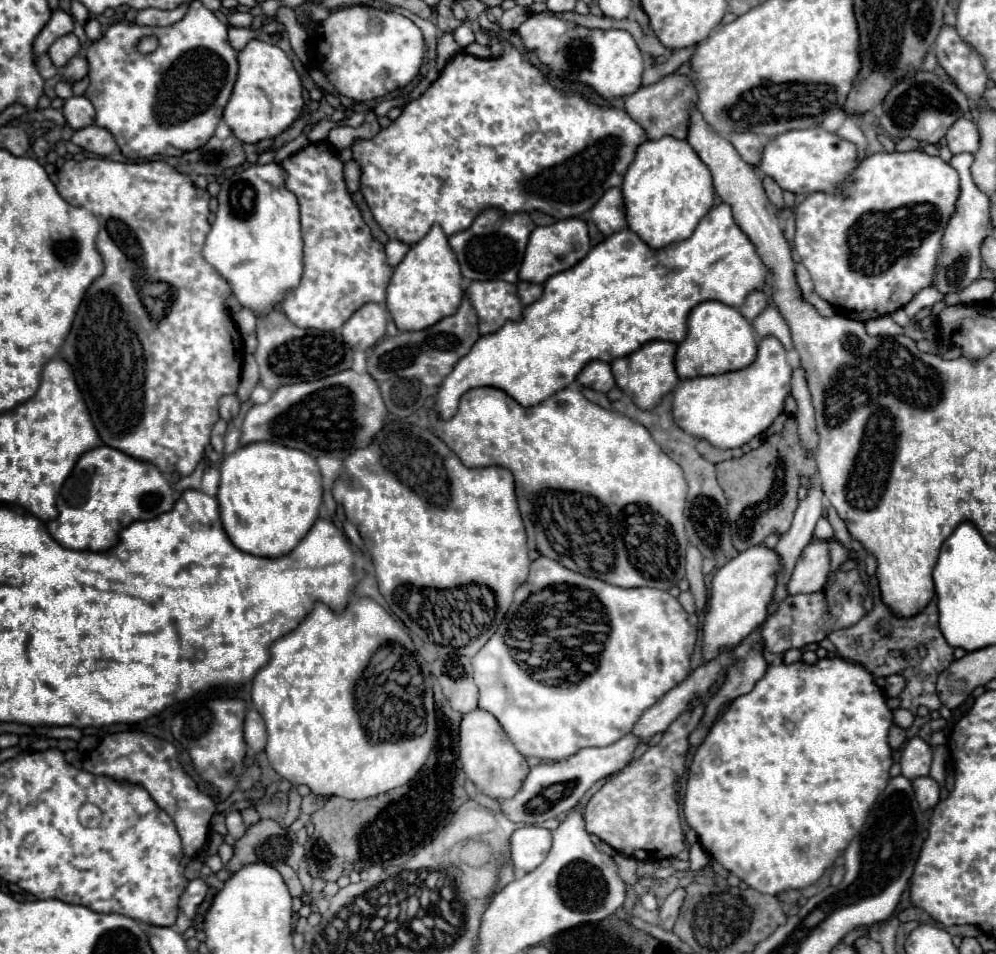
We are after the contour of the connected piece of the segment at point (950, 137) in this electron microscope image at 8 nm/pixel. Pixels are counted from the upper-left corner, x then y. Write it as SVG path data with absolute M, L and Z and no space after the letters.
M957 119L947 135L945 135L945 141L947 141L947 147L951 149L953 155L957 153L975 153L979 149L979 129L973 121L969 119Z

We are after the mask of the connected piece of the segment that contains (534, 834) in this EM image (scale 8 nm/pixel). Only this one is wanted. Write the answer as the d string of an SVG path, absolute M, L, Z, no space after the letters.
M521 827L511 837L511 861L517 871L533 871L551 849L551 831L545 827Z

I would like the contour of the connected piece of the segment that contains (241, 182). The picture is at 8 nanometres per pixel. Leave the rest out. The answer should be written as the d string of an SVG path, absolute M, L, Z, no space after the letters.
M281 163L251 165L221 183L219 209L207 235L203 257L231 283L233 295L255 315L281 303L303 273L303 241L297 197L285 187L287 171Z

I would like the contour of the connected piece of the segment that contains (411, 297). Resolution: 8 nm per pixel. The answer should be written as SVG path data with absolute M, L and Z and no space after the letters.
M439 225L415 243L403 261L395 267L391 283L387 287L387 309L399 331L421 331L423 327L435 325L447 315L455 315L463 299L463 277L459 273L459 263L451 251L445 233Z

